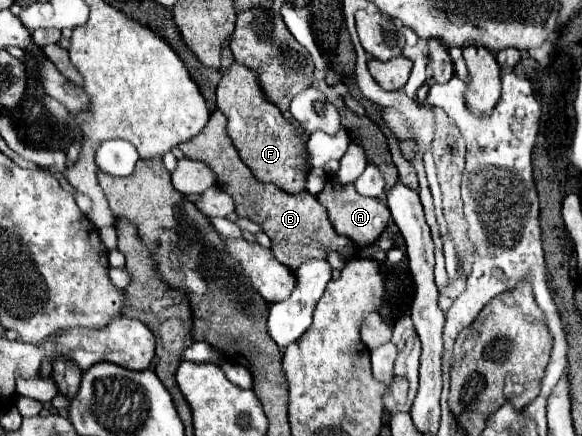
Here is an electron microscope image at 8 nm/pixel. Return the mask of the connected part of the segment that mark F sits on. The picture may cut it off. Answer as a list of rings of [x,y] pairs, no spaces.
[[[233,63],[229,73],[225,73],[217,85],[217,107],[227,117],[227,135],[255,179],[273,183],[287,193],[299,193],[305,189],[307,177],[303,139],[295,135],[295,127],[281,115],[281,111],[271,107],[263,97],[255,73],[239,63]]]

